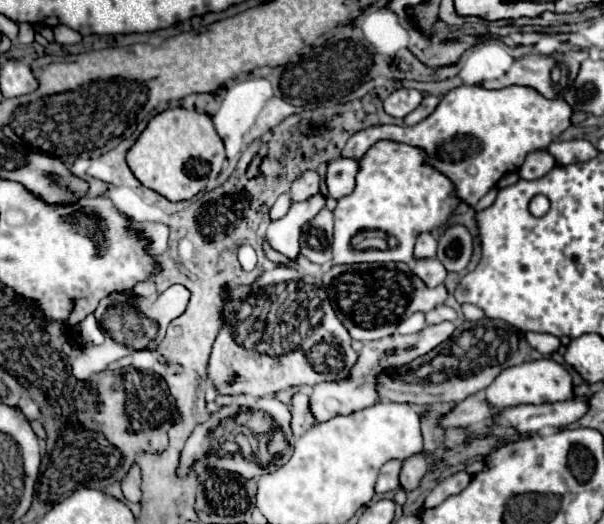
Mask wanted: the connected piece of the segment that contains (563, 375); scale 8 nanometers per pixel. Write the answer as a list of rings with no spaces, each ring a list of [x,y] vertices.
[[[541,358],[541,360],[525,362],[525,364],[503,370],[493,380],[493,384],[485,390],[485,394],[487,394],[487,402],[493,404],[497,410],[513,408],[513,406],[519,406],[519,404],[539,406],[539,404],[571,398],[571,394],[573,394],[573,376],[563,364],[555,362],[553,358]]]

